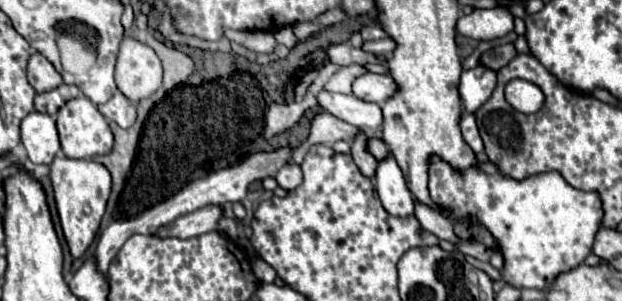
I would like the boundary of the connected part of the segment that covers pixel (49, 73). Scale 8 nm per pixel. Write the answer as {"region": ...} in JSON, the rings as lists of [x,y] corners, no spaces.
{"region":[[[34,52],[30,56],[28,62],[28,80],[32,84],[32,88],[40,94],[40,92],[48,92],[54,90],[56,86],[62,84],[62,76],[54,70],[54,66],[38,52]]]}

